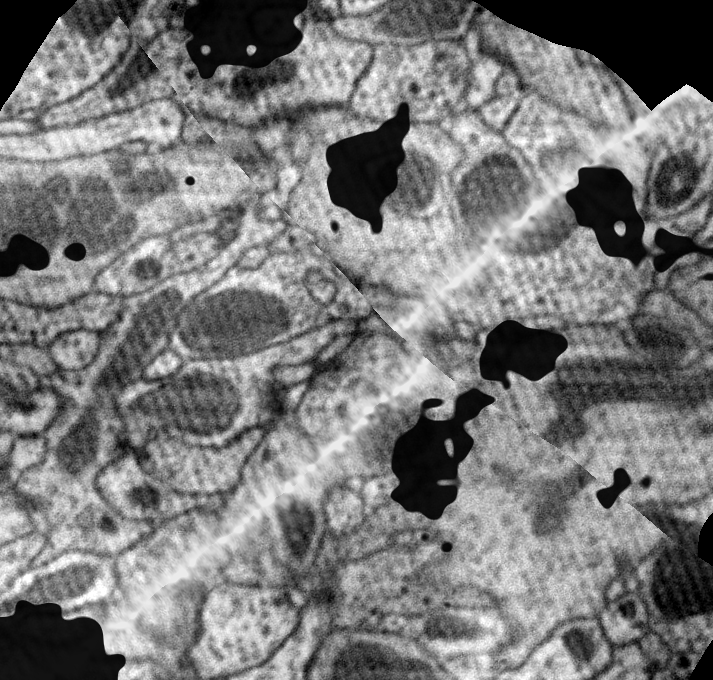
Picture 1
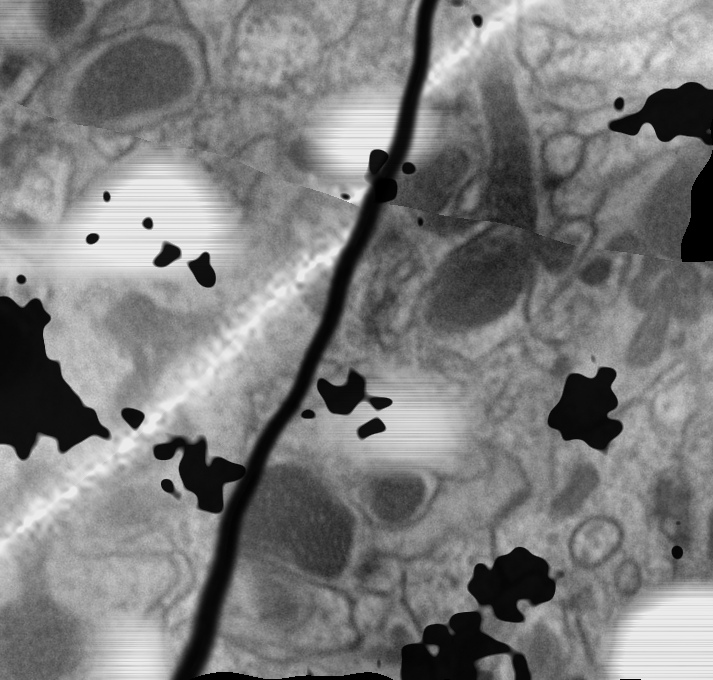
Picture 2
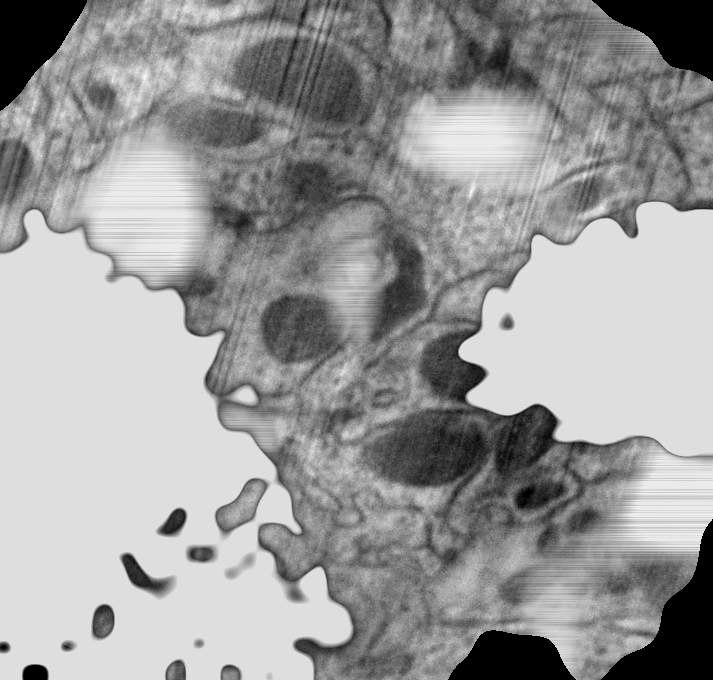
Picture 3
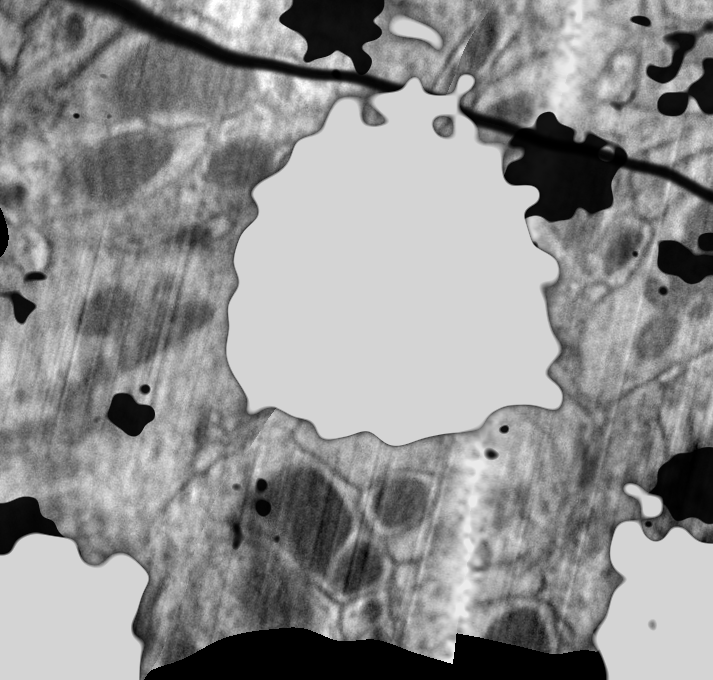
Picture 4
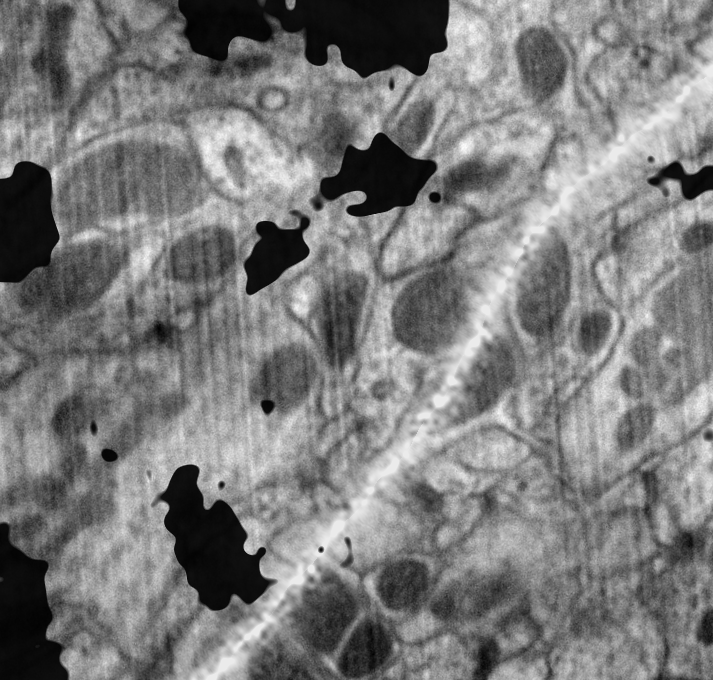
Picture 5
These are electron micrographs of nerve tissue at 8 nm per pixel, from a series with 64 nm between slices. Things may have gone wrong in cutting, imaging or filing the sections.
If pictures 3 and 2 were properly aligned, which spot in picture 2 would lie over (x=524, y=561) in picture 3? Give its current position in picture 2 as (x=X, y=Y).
(x=629, y=326)

